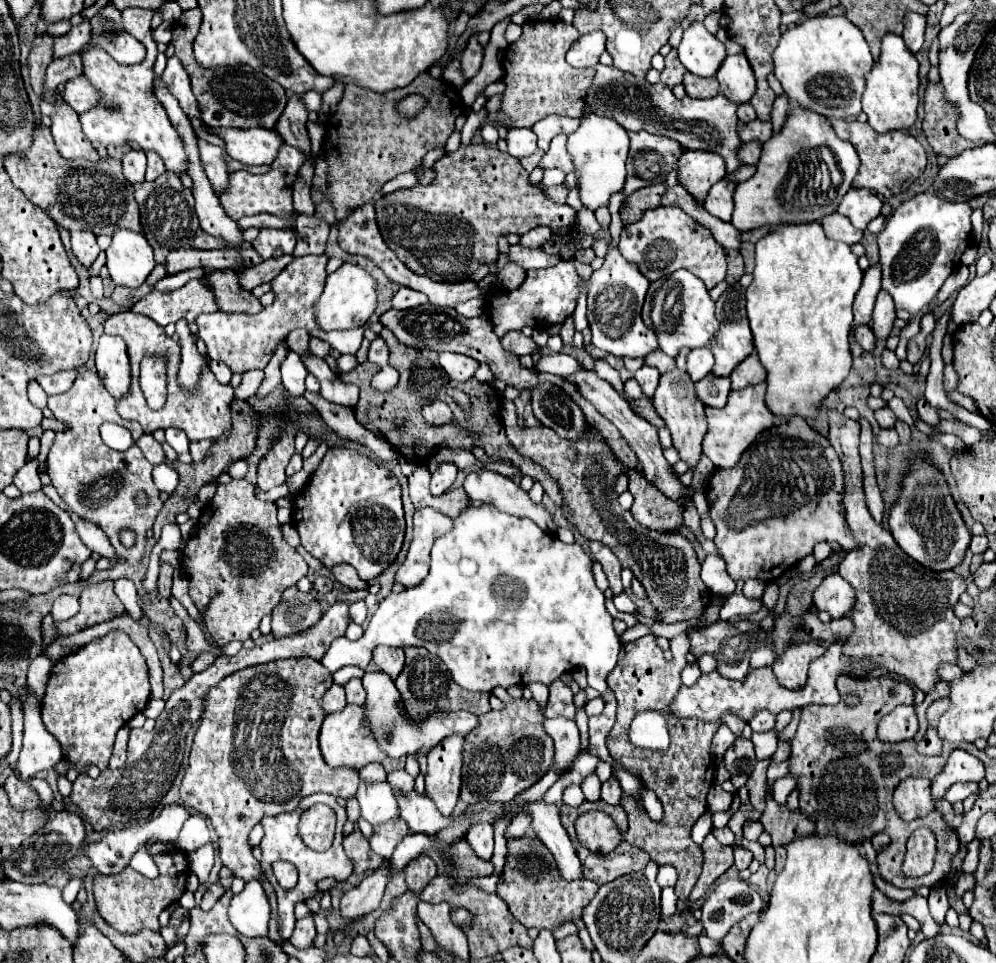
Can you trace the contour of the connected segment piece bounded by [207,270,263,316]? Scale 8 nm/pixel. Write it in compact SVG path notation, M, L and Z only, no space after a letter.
M233 270L211 272L207 276L207 282L217 296L219 310L223 308L223 312L243 312L243 314L253 316L255 312L259 312L263 308L259 298L255 298L251 292L243 292L243 288L239 288L239 278Z

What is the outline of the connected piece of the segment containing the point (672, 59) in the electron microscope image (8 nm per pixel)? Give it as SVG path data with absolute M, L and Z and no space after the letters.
M673 48L667 56L665 56L665 70L661 72L661 82L665 82L669 88L677 86L683 82L683 76L685 76L687 68L679 62L677 58L677 50Z

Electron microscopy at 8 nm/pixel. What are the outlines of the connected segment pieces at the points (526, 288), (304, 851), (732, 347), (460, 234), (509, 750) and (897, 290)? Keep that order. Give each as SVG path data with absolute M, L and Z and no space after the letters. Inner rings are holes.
M561 260L553 268L529 270L525 282L517 290L505 290L499 296L493 296L493 300L489 302L495 334L503 336L509 330L521 330L523 326L549 328L551 324L559 324L569 314L573 314L579 292L581 292L581 278L571 260Z
M311 794L311 796L307 796L307 798L301 800L301 804L299 804L299 808L297 808L295 812L283 812L283 814L279 814L279 816L267 816L267 818L261 820L261 824L263 824L263 828L265 828L265 836L263 836L261 844L259 844L259 846L261 846L261 852L263 852L261 868L263 868L263 872L267 874L269 882L271 882L273 888L275 888L277 902L279 902L279 932L281 932L281 936L283 936L285 940L293 934L293 928L295 928L295 914L293 914L295 902L307 900L309 896L313 896L313 894L317 892L315 884L317 884L321 878L335 878L337 882L341 882L341 880L347 880L347 878L351 876L353 864L351 864L351 860L347 858L347 854L345 854L345 850L343 850L343 846L341 846L345 820L347 820L345 808L339 806L337 800L335 800L335 796L329 796L329 794ZM317 802L323 802L323 804L331 806L331 808L335 810L335 814L337 814L335 840L333 840L333 846L331 846L327 852L315 852L315 850L307 848L305 842L301 840L299 832L297 832L299 816L301 816L309 806L313 806L313 804L317 804ZM277 860L287 860L287 862L295 864L295 868L299 870L299 882L297 882L297 886L295 886L293 890L283 890L283 888L277 884L277 878L275 878L275 874L273 874L273 870L271 870L273 862L277 862Z
M741 284L727 286L727 290L719 296L719 300L717 300L717 320L721 322L721 328L719 328L717 336L709 342L709 348L715 356L713 376L729 376L733 372L733 368L739 362L743 362L755 350L749 320L745 316L745 288L741 288Z
M471 144L467 148L459 146L457 152L445 154L435 162L435 180L431 184L417 184L413 188L395 190L377 198L375 212L383 240L397 254L397 258L415 274L427 276L435 282L465 282L481 264L495 262L499 236L523 236L537 226L559 230L571 226L577 216L577 210L569 204L555 204L541 190L533 188L529 184L529 172L517 158L483 144Z
M495 688L493 694L503 700L505 708L479 716L479 728L465 736L461 786L461 800L465 804L513 800L521 790L535 784L553 762L553 740L543 730L543 714L537 702L515 700L503 688Z
M917 194L903 202L879 232L877 244L883 266L883 290L893 296L895 308L917 316L933 302L943 282L961 266L961 254L971 242L971 206L947 202L937 194Z

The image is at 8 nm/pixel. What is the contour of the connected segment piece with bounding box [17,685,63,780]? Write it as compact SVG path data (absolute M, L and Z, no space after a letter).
M27 685L23 699L24 729L17 768L21 772L21 780L27 780L41 770L53 768L63 758L63 752L60 743L47 732L37 700L28 691Z

